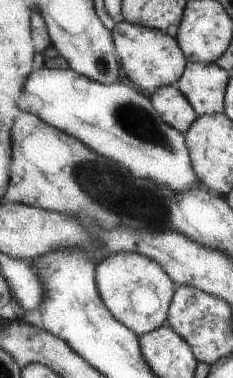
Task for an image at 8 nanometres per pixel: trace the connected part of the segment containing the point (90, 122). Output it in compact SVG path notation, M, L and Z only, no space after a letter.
M33 69L29 73L27 85L17 105L27 113L37 115L41 121L49 123L57 131L65 131L65 135L73 135L73 139L79 139L81 143L85 143L105 159L113 159L113 163L119 163L121 167L129 169L135 177L153 179L155 183L161 183L171 191L187 191L193 185L201 187L199 179L195 177L195 171L191 171L189 153L185 147L185 135L169 127L159 117L159 113L155 111L149 99L145 99L141 93L119 81L113 85L101 85L85 75L75 73L73 69Z

